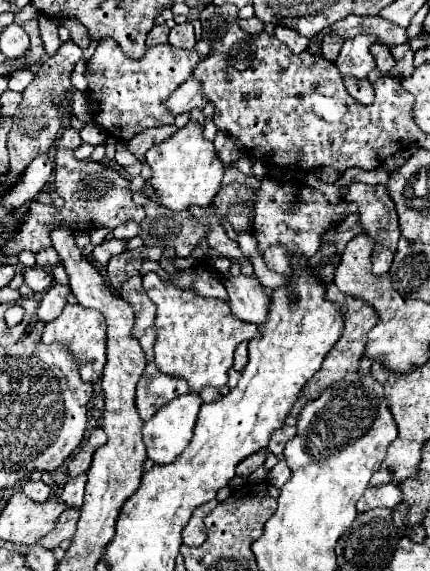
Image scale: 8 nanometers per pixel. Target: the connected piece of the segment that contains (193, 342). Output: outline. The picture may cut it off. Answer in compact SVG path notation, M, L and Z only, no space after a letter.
M156 273L142 277L148 297L156 305L156 365L162 373L188 381L190 393L200 393L204 387L220 389L228 381L228 369L234 363L234 349L242 341L260 337L254 323L244 323L230 313L228 301L200 297L192 291L164 283Z

